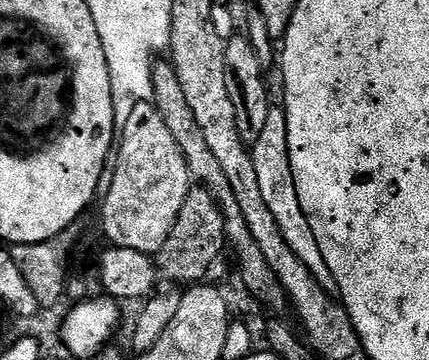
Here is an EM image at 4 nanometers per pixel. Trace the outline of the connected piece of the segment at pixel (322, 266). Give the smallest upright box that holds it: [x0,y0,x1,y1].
[251,105,337,292]

